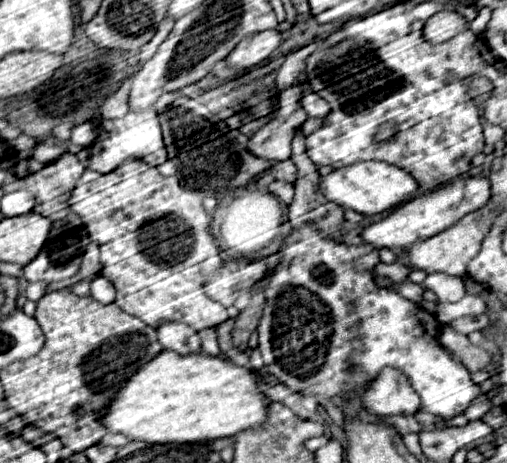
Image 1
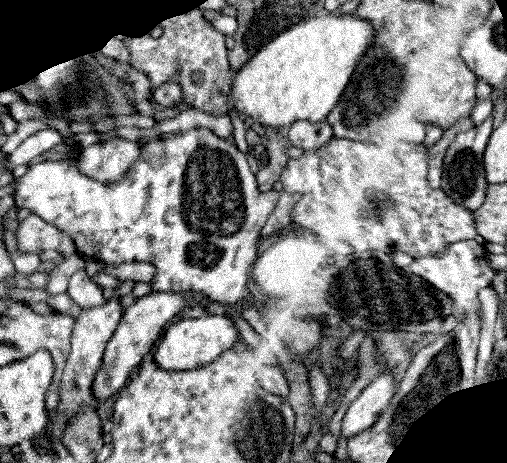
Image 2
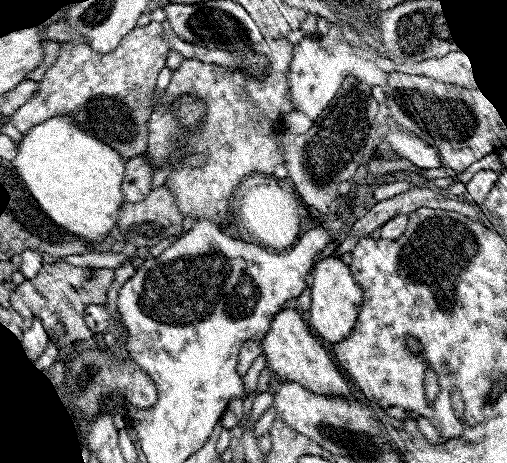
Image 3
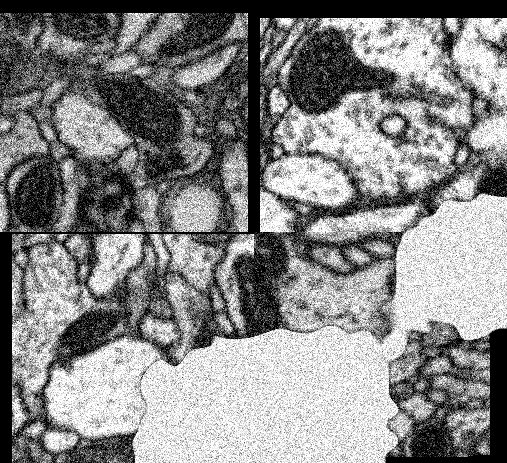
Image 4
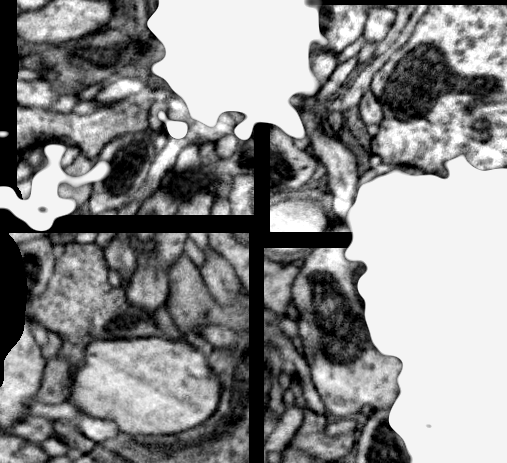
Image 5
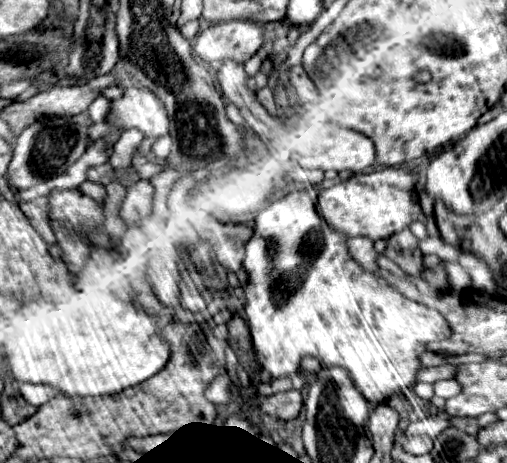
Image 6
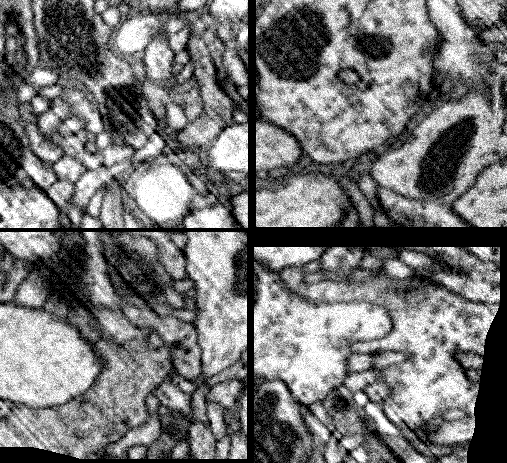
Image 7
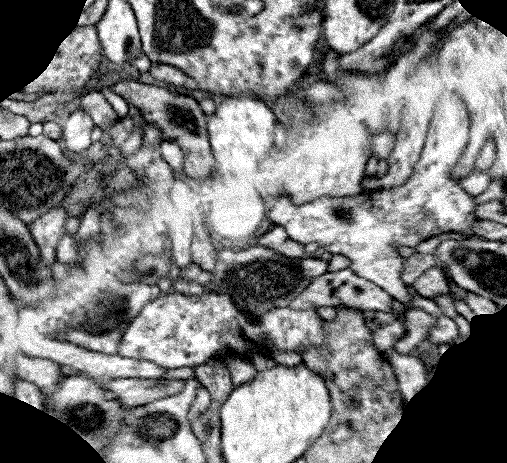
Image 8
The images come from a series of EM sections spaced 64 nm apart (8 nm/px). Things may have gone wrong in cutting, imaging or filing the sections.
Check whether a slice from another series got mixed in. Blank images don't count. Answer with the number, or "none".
none

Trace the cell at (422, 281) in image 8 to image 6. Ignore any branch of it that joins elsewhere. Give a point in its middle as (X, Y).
(287, 408)

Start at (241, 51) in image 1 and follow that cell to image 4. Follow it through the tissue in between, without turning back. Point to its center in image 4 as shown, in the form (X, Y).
(210, 69)

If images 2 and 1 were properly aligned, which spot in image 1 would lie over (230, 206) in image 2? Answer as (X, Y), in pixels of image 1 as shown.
(286, 313)

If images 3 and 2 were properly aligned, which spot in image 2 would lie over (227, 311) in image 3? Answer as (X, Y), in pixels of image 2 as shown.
(190, 243)

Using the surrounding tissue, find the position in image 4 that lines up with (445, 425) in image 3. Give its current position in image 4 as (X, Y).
(471, 121)

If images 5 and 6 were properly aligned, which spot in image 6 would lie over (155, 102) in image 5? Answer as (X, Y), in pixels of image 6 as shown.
(90, 97)

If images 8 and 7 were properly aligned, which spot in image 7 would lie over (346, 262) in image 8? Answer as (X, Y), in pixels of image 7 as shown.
(206, 321)

